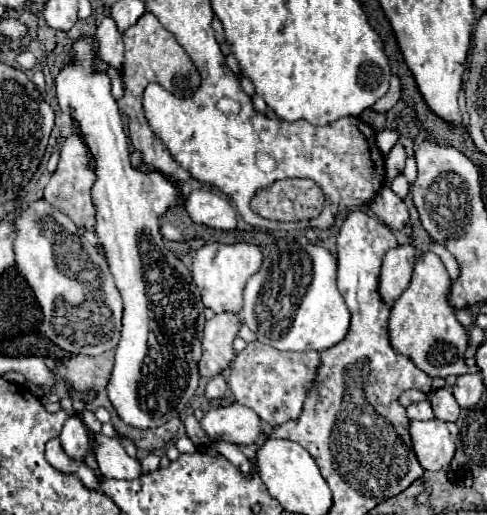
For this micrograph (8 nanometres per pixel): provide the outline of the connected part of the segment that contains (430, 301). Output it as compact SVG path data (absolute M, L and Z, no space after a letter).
M432 270L432 276L412 276L410 286L402 292L402 296L392 304L388 332L390 332L390 344L398 354L404 354L410 358L420 370L424 370L428 376L460 376L466 374L466 362L464 352L468 344L466 330L456 320L456 310L448 300L452 282L446 270L440 270L436 276L436 270Z

